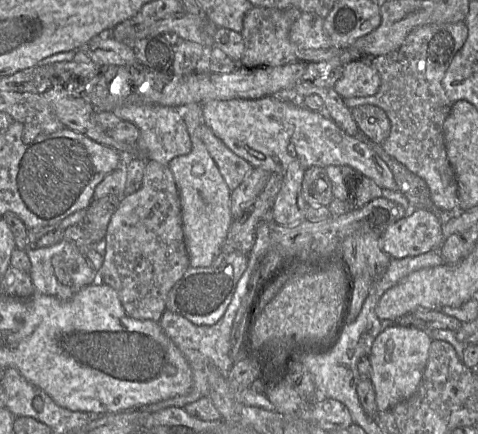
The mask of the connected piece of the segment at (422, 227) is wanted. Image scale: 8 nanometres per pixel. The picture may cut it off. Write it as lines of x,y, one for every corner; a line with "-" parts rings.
421,209
391,224
381,237
381,247
392,259
413,257
439,249
442,242
441,220

